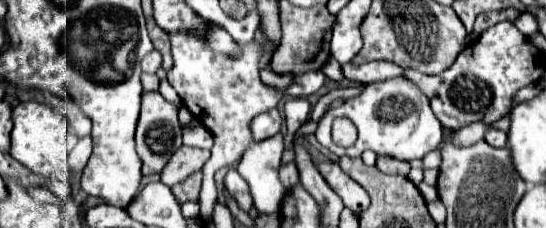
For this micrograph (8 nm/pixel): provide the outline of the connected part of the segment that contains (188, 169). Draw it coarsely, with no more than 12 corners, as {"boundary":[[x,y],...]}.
{"boundary":[[181,147],[161,171],[161,183],[173,187],[201,169],[207,149]]}

